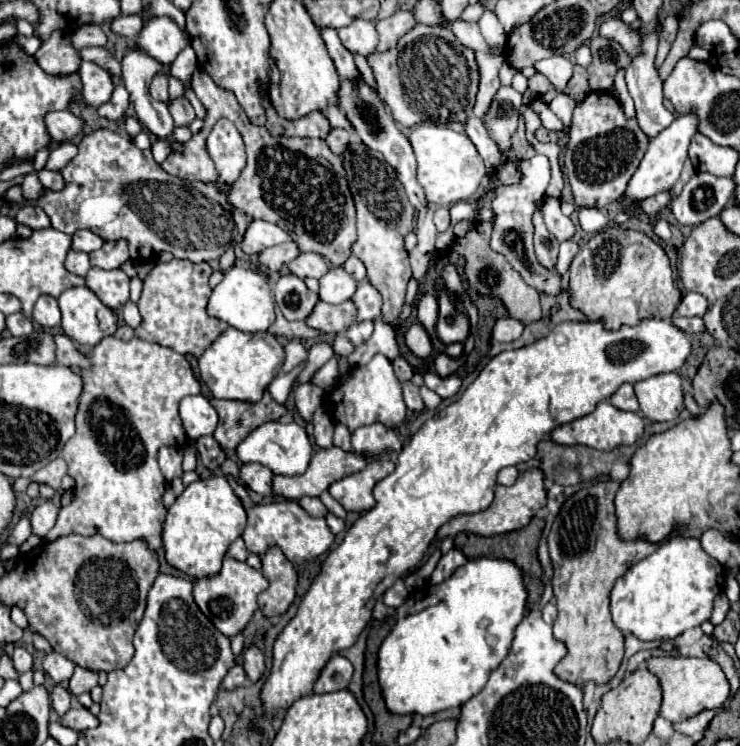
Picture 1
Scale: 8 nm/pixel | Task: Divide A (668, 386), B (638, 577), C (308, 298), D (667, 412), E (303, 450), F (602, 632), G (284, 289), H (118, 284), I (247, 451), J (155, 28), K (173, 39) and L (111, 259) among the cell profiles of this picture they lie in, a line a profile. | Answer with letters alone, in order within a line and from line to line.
A D
B
C G
E I
F
H
J K
L

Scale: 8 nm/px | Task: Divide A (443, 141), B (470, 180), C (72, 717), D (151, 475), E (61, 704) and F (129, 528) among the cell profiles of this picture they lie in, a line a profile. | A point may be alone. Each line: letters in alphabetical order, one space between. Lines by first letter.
A B
C
D F
E

